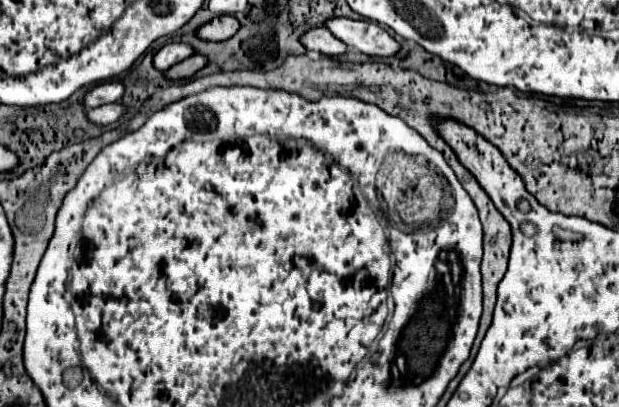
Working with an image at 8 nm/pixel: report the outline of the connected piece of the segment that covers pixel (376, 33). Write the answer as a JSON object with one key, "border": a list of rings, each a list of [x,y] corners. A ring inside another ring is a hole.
{"border":[[[331,19],[327,29],[335,33],[345,45],[359,49],[369,57],[393,57],[399,53],[401,45],[377,23],[353,21],[353,19]]]}

